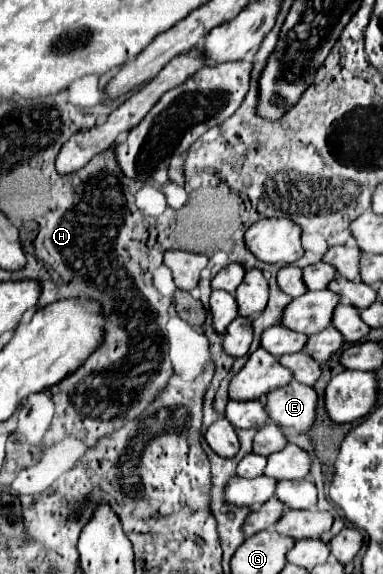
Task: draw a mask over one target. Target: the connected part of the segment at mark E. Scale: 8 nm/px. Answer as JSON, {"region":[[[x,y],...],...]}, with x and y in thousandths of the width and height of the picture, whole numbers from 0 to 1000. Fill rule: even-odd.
{"region":[[[760,662],[749,672],[697,686],[697,718],[739,746],[807,753],[822,739],[828,686],[812,672]]]}

